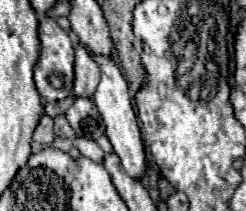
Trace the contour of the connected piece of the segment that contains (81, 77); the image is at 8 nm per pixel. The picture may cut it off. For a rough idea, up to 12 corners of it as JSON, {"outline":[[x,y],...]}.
{"outline":[[76,44],[74,94],[94,96],[100,66],[84,44]]}

